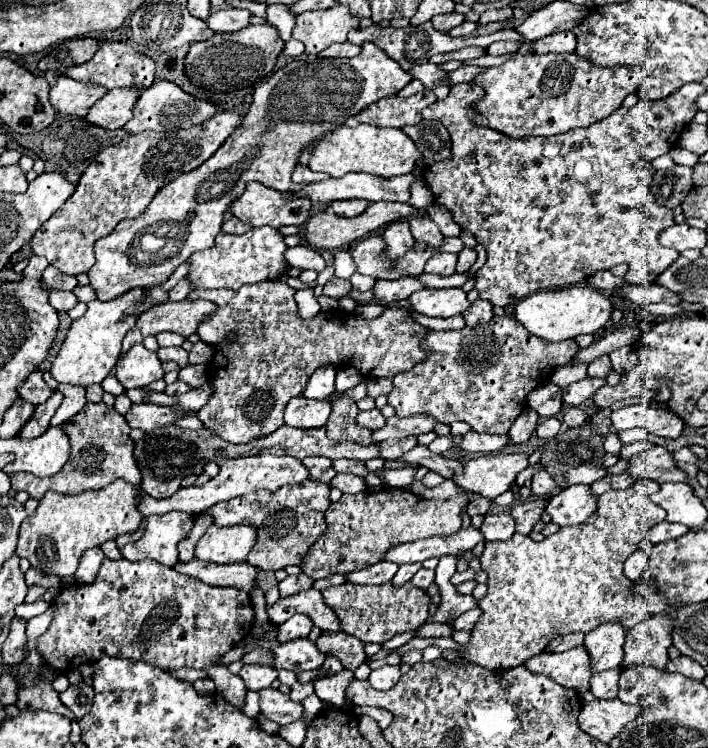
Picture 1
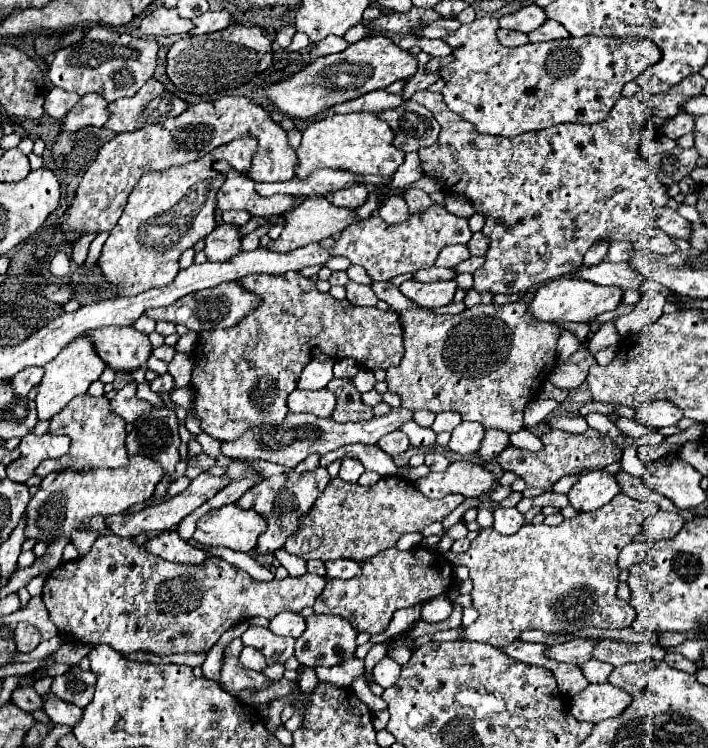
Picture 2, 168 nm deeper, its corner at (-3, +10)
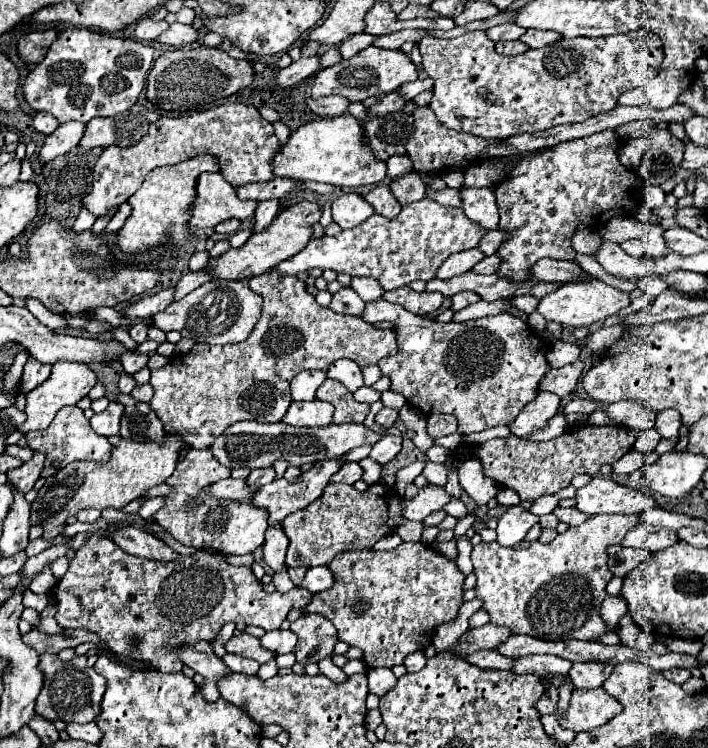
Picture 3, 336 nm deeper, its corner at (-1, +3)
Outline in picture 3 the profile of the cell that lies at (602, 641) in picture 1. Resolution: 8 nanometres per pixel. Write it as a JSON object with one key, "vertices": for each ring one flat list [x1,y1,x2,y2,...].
{"vertices":[[534,655,534,657,520,657,514,665,514,673,534,673,538,677,546,675,568,675,570,661,564,657,554,655]]}

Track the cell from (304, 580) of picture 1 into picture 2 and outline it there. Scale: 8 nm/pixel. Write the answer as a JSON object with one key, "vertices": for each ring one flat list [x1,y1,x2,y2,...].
{"vertices":[[282,548,276,550,274,556,276,556,276,560,278,560,286,570,288,570,290,576,302,576,302,574,306,574,306,560,296,558,296,556,288,554,288,552,282,550]]}

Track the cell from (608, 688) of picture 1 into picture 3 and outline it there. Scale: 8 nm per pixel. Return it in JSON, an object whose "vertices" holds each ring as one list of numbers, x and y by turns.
{"vertices":[[574,663,568,675,576,689,596,689,610,677,612,669,608,663]]}

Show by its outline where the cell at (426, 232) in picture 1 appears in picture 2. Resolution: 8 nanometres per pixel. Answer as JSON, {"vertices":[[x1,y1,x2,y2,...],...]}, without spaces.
{"vertices":[[406,188,406,190,402,192,402,198,406,200,406,204,408,204,408,208,410,208,412,214,414,214,414,212,420,212,420,210,426,210,426,208,432,204,430,196,428,196,426,192,418,190,418,188]]}

